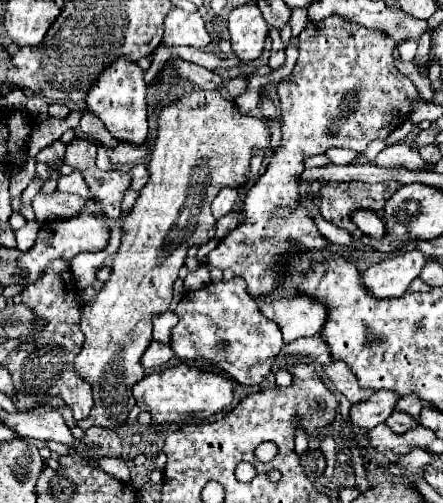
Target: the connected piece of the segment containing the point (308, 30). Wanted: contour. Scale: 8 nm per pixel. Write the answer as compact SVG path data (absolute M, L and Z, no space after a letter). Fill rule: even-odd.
M326 18L326 22L308 22L308 26L300 34L298 42L298 60L290 80L278 82L280 96L280 112L282 112L282 144L272 150L272 160L260 180L246 192L240 212L242 218L234 230L230 230L210 254L208 266L214 268L230 268L236 276L242 276L248 282L248 294L268 296L276 290L278 278L288 272L282 270L282 262L286 258L326 250L330 242L318 232L314 218L310 212L300 206L300 176L304 172L304 160L316 154L324 154L328 148L350 148L356 152L364 152L372 140L386 140L390 132L394 132L402 122L408 120L408 114L417 103L423 102L413 82L394 66L392 60L392 44L394 40L378 30L366 30L356 22L342 22L342 18ZM276 208L288 208L288 216L278 216Z

